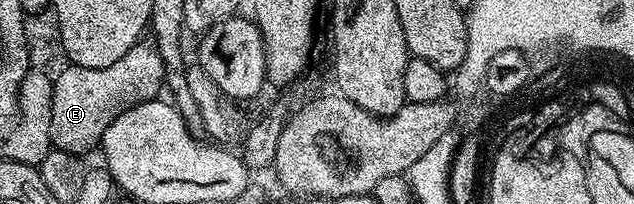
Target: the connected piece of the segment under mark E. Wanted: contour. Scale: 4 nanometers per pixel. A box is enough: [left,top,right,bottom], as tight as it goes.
[50,32,165,158]

